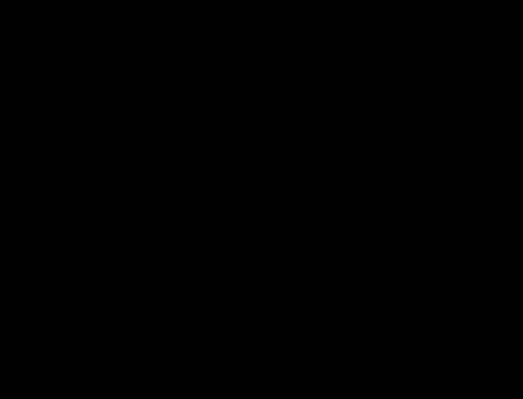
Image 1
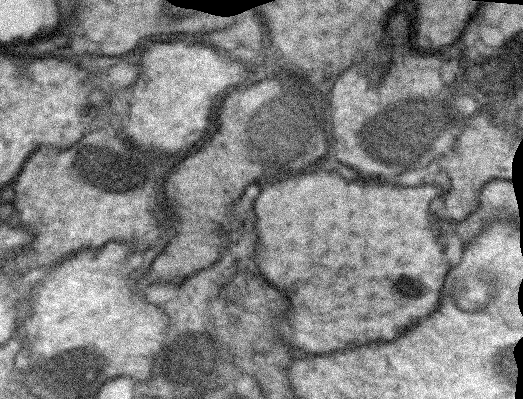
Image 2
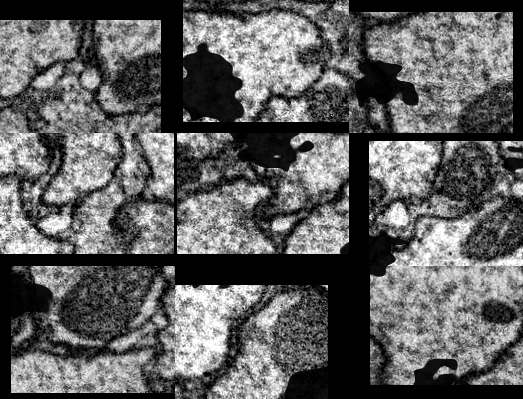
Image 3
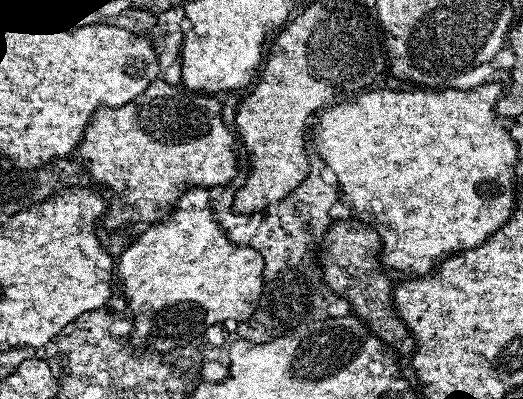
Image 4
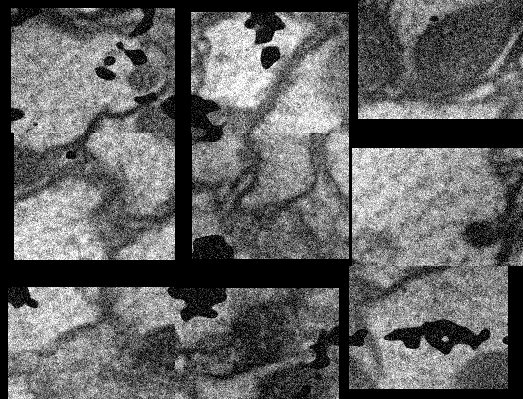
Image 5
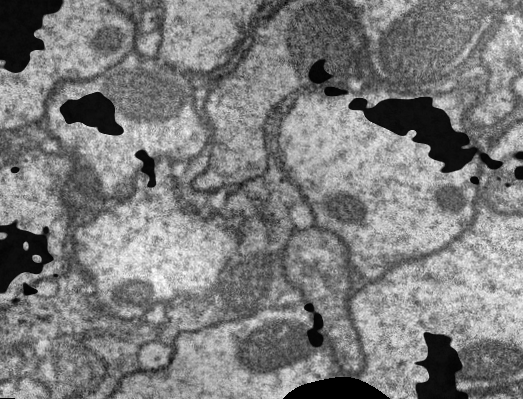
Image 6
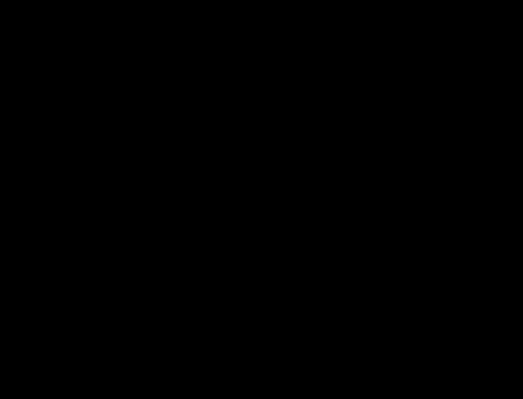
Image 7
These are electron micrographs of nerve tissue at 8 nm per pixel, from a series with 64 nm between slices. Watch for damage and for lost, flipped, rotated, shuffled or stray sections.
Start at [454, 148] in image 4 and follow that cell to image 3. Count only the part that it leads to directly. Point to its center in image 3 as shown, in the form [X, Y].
[446, 297]

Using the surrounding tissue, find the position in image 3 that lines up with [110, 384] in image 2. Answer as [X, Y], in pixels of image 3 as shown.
[386, 212]

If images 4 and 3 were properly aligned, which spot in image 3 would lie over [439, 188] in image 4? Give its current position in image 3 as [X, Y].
[452, 309]

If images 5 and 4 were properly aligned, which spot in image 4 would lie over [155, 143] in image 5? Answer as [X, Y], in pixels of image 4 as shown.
[153, 145]

